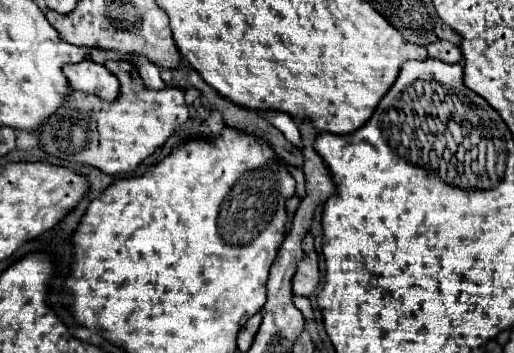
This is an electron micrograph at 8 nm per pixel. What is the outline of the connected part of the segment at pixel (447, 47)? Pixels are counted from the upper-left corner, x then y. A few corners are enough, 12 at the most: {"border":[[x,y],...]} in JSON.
{"border":[[449,41],[429,43],[429,57],[459,63],[461,51]]}

